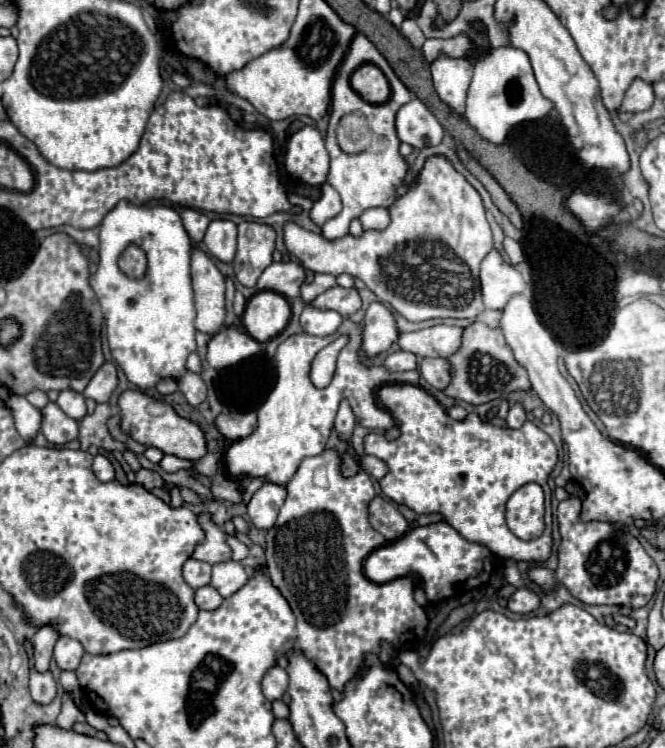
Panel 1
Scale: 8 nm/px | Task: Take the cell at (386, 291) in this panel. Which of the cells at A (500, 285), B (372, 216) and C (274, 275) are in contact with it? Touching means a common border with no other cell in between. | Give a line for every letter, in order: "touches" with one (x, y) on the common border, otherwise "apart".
A: touches (486, 255)
B: touches (386, 227)
C: touches (301, 264)

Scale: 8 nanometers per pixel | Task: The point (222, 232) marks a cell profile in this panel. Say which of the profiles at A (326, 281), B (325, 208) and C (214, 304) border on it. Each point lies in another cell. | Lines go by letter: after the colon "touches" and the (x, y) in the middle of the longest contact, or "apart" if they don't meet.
A: apart
B: apart
C: touches (208, 253)

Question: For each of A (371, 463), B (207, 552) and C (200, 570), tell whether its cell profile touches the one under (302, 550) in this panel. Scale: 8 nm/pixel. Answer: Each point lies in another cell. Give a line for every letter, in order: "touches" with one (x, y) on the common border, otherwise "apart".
A: touches (367, 473)
B: apart
C: apart

